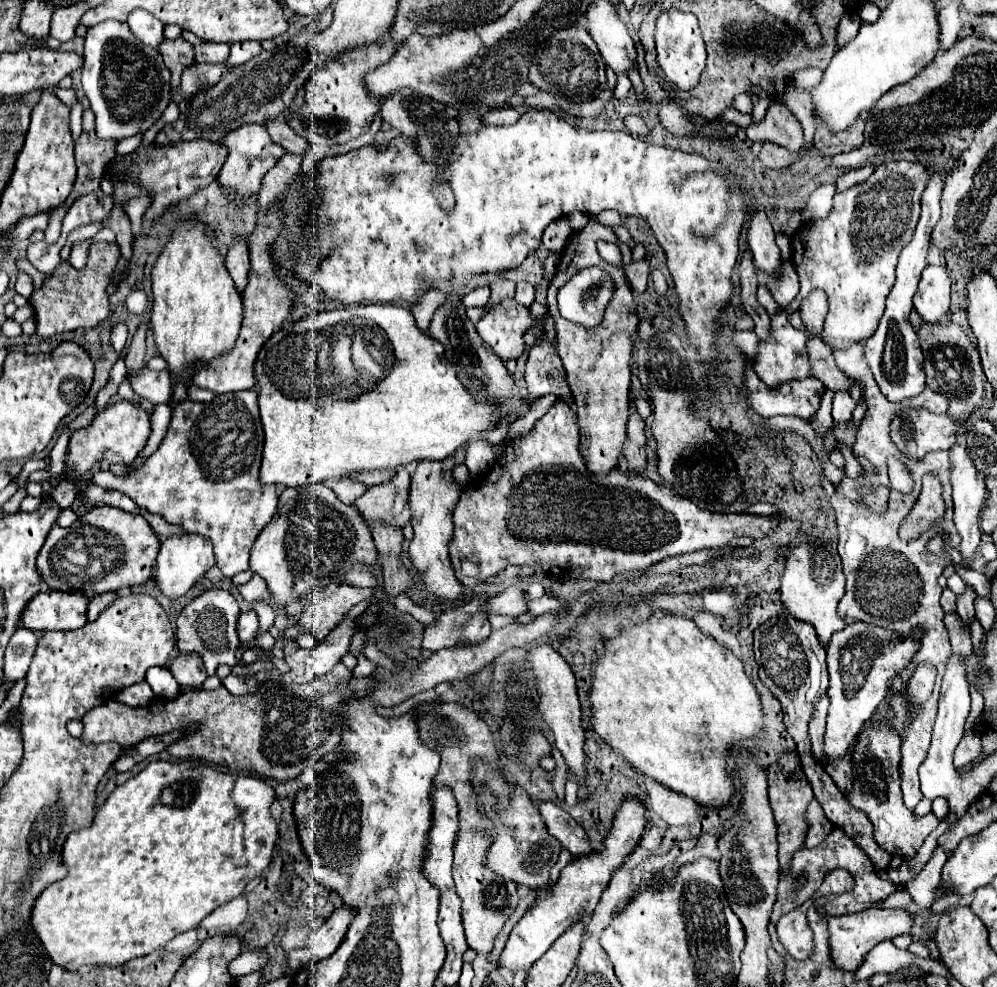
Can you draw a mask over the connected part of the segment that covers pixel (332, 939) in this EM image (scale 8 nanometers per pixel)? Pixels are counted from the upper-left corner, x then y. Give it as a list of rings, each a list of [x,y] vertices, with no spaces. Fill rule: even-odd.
[[[340,906],[316,932],[310,934],[306,946],[310,948],[312,956],[316,956],[316,960],[324,960],[336,952],[348,930],[350,918],[352,918],[350,910],[346,906]]]

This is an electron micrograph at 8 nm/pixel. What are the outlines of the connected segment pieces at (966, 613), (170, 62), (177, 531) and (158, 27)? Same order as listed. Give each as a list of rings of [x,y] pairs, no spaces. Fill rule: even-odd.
[[[966,584],[964,594],[956,598],[956,614],[964,624],[970,624],[974,620],[974,598],[976,598],[976,592],[970,584]]]
[[[176,38],[176,40],[164,40],[164,44],[160,44],[158,48],[162,52],[162,58],[164,58],[164,64],[168,66],[172,78],[170,78],[170,84],[172,88],[176,90],[178,84],[180,84],[180,76],[182,76],[182,70],[186,66],[192,64],[194,60],[194,52],[192,52],[192,44],[186,42],[184,38]]]
[[[138,510],[138,512],[150,522],[150,526],[154,528],[154,532],[156,532],[156,536],[158,536],[160,540],[164,540],[164,538],[168,538],[168,536],[184,536],[184,534],[186,534],[184,528],[172,526],[172,524],[164,522],[164,518],[160,518],[160,516],[152,516],[152,514],[146,512],[146,510]]]
[[[136,8],[130,12],[128,16],[128,26],[132,30],[132,34],[142,40],[144,44],[152,46],[152,48],[158,48],[158,44],[162,42],[162,30],[164,30],[164,24],[160,20],[156,20],[152,14]]]

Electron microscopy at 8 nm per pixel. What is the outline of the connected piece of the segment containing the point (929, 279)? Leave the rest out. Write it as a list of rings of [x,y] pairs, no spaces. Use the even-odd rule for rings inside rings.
[[[926,266],[914,296],[914,308],[924,322],[938,322],[950,306],[950,276],[942,266]]]

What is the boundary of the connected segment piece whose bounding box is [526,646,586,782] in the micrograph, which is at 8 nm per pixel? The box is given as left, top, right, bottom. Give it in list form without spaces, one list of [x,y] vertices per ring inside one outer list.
[[[540,646],[530,648],[526,662],[530,664],[530,670],[536,678],[538,692],[540,692],[540,714],[542,720],[550,726],[554,734],[554,746],[562,752],[566,764],[574,770],[578,782],[584,778],[584,728],[580,724],[580,702],[576,694],[576,682],[574,674],[568,666],[568,662],[562,658],[560,652],[556,652],[552,646]]]

